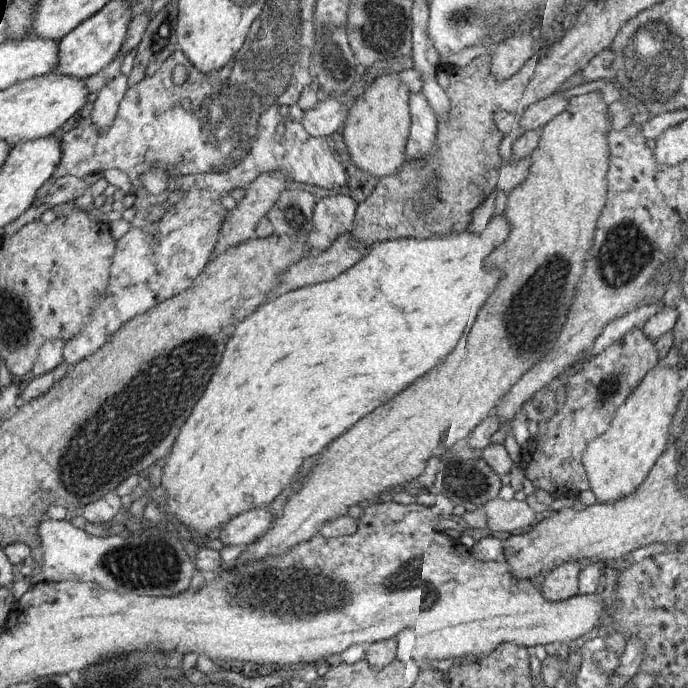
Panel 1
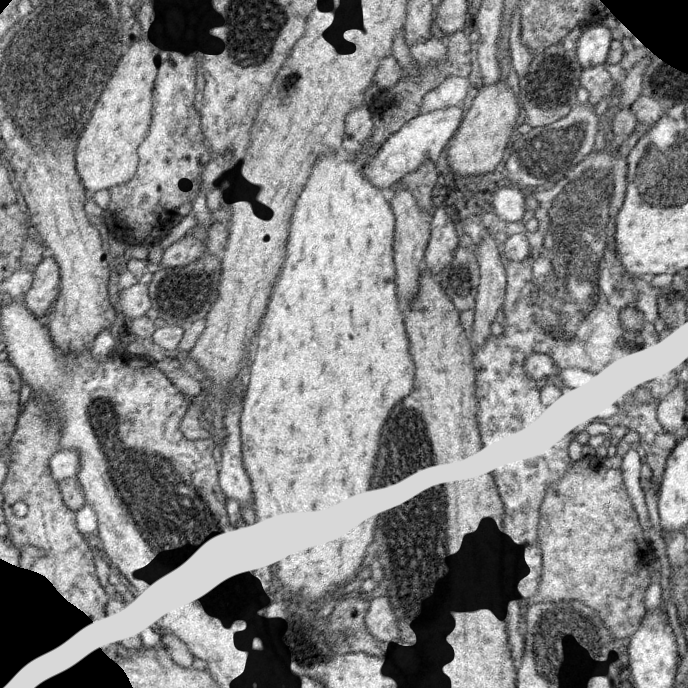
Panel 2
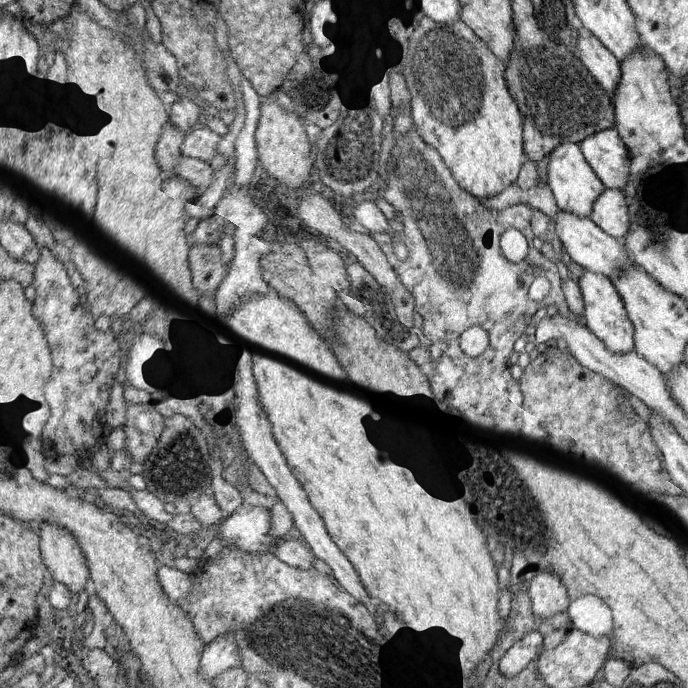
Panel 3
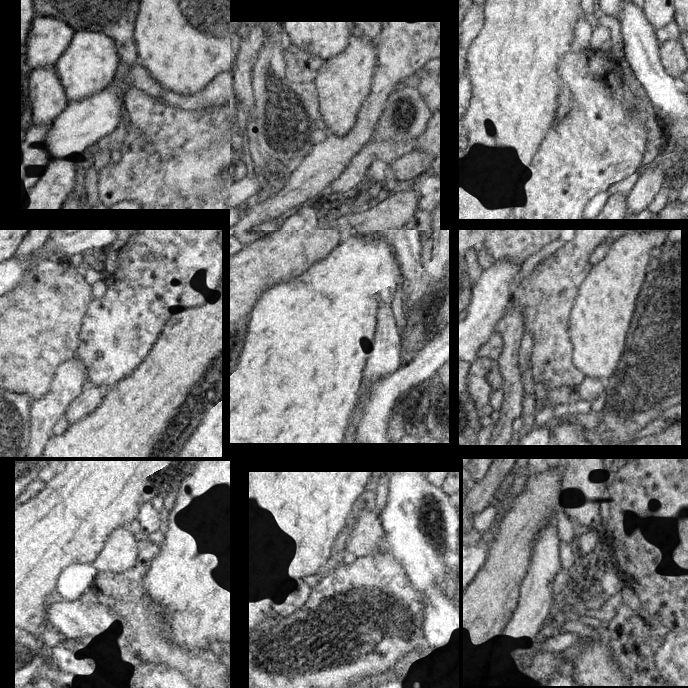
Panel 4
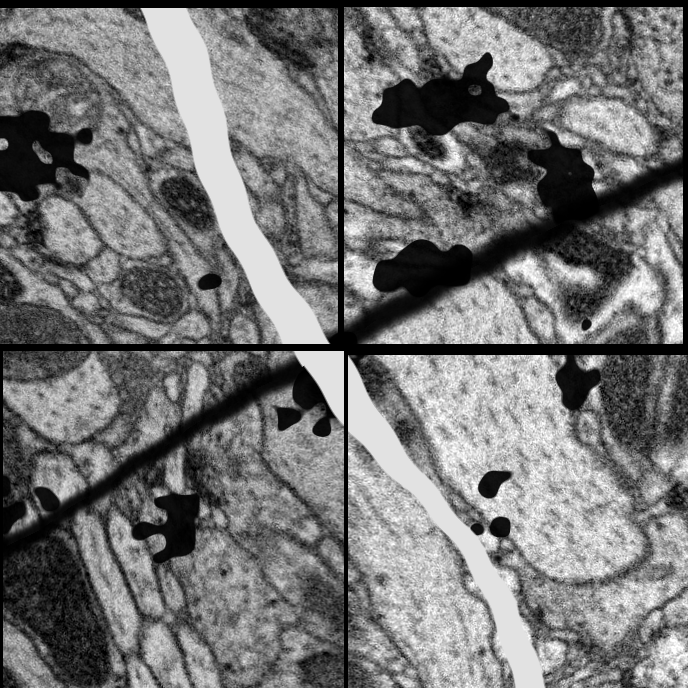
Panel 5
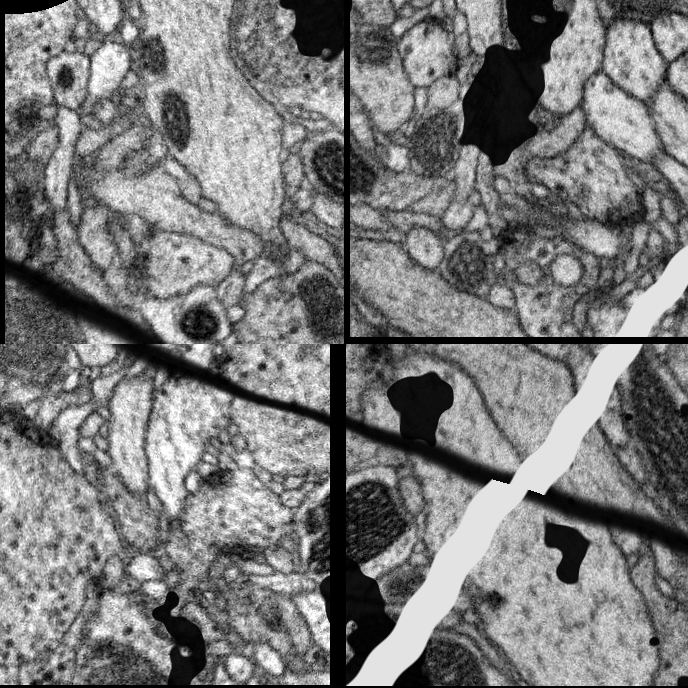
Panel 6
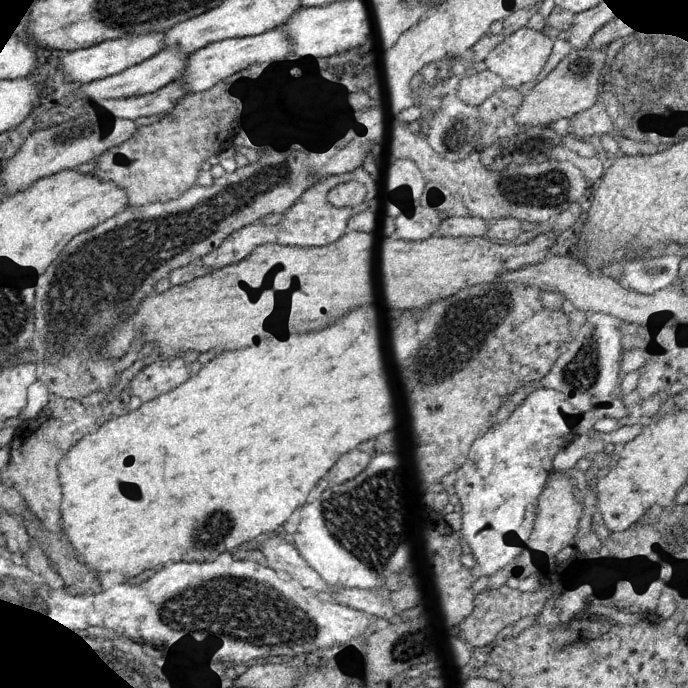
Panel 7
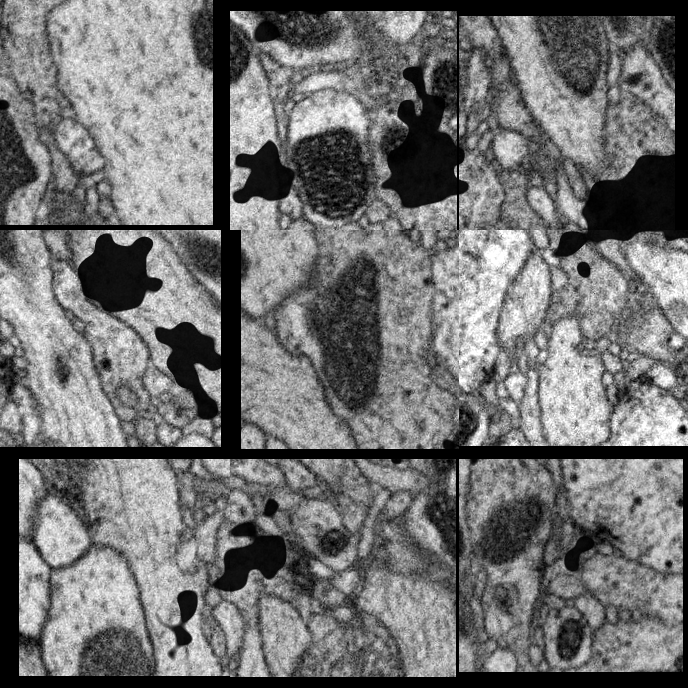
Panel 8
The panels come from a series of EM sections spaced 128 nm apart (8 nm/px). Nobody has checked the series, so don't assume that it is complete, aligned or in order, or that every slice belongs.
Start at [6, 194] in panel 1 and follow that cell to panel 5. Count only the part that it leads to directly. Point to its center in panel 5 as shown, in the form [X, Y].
[134, 557]

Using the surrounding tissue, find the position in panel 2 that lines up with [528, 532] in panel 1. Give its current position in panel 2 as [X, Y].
[95, 285]

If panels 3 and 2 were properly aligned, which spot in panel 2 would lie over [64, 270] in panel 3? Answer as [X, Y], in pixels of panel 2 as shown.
[201, 60]

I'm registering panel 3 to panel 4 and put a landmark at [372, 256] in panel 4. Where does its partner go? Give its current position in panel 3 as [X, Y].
[276, 339]

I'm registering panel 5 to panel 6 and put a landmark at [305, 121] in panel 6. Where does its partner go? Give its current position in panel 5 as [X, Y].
[142, 157]

